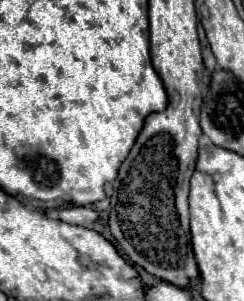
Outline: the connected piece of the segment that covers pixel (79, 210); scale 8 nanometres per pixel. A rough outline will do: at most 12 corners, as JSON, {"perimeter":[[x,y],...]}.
{"perimeter":[[82,206],[60,208],[56,214],[68,224],[92,224],[98,212]]}

